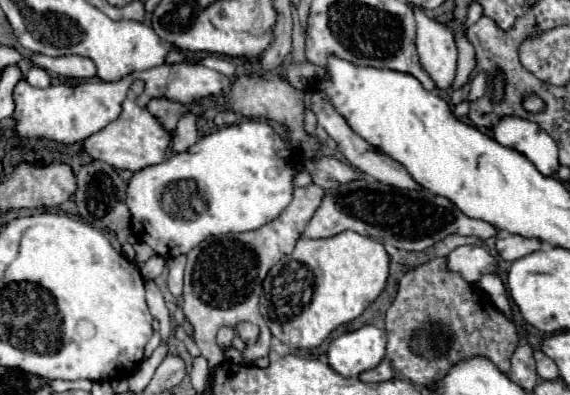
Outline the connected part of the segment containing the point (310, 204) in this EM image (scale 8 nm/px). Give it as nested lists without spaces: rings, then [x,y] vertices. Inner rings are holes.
[[[297,187],[291,205],[275,221],[247,233],[227,233],[221,237],[209,237],[187,253],[183,313],[195,327],[197,347],[201,349],[201,355],[207,359],[211,373],[223,363],[223,351],[215,343],[215,335],[221,327],[235,329],[235,325],[241,321],[257,323],[259,327],[265,325],[259,313],[263,281],[269,269],[293,251],[303,229],[321,205],[321,199],[321,187]]]

